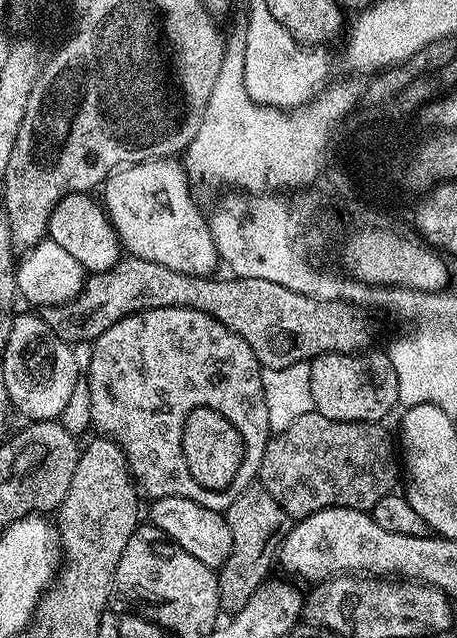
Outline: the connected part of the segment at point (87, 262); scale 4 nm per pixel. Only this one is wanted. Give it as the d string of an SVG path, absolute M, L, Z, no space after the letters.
M87 192L65 196L52 210L48 237L62 245L75 260L79 260L88 273L97 273L109 271L119 262L123 256L123 247L104 207L92 198Z

